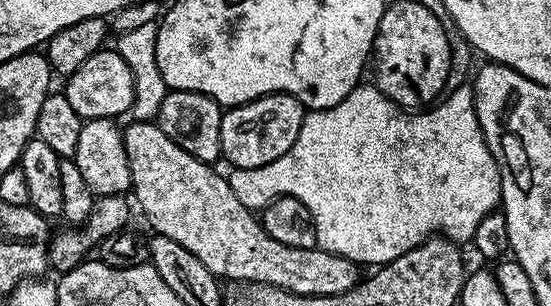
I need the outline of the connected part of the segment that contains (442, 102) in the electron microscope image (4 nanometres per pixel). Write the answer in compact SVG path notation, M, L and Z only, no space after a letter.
M465 85L456 91L448 91L435 105L417 110L415 113L409 113L407 110L397 107L392 100L387 99L380 92L379 87L364 86L355 87L345 99L338 101L338 105L327 107L324 111L309 110L302 121L302 129L298 129L298 137L294 141L294 145L290 149L286 149L286 153L282 153L282 157L254 169L232 167L229 170L230 173L227 172L226 178L230 189L234 189L234 193L238 196L238 201L242 201L242 205L246 205L256 213L278 197L293 195L295 199L302 201L302 205L306 205L306 209L312 214L312 224L316 227L316 241L320 248L323 251L351 259L357 265L365 265L364 263L383 265L391 259L402 257L402 253L414 249L418 244L433 238L437 233L453 241L471 240L474 229L478 229L478 221L482 221L482 217L486 217L491 211L497 210L502 203L500 170L486 145L482 129L478 125L476 100L472 94L471 86Z

